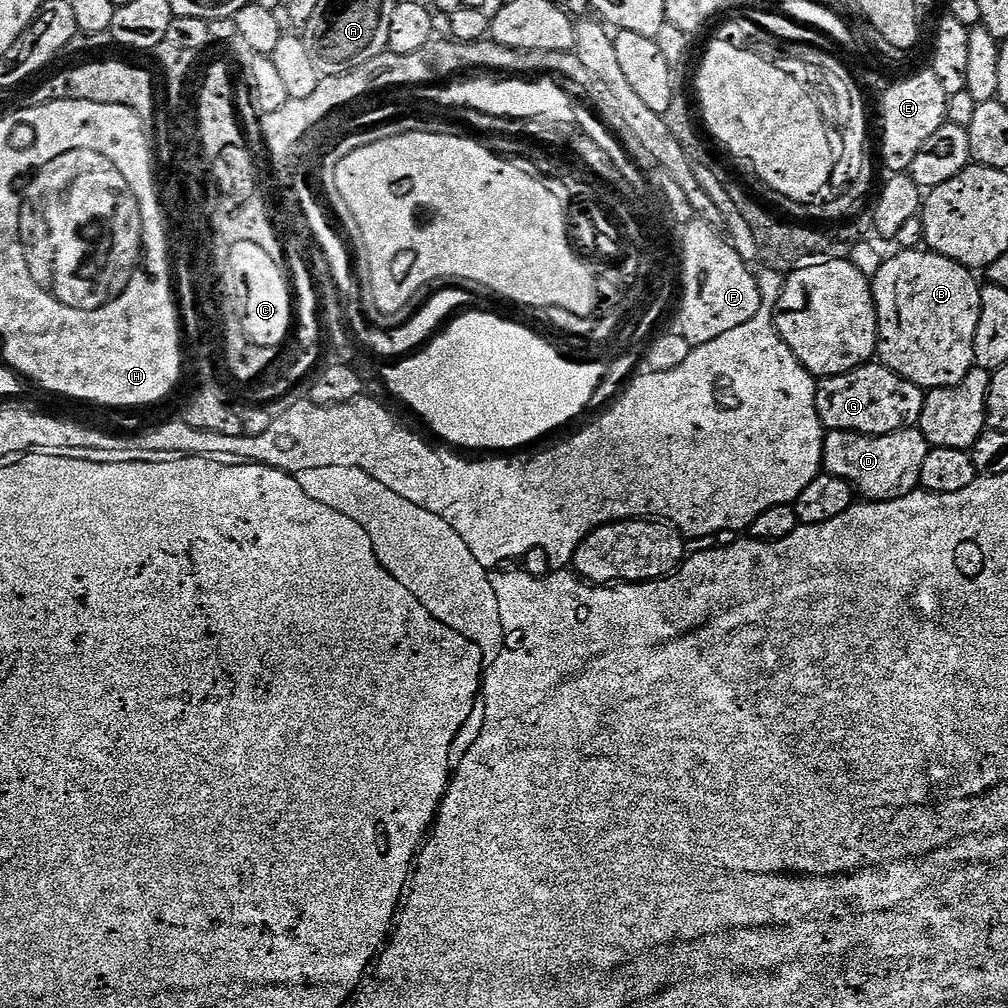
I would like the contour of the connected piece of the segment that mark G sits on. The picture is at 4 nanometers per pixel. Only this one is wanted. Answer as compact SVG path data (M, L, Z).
M869 362L861 368L850 370L846 374L823 377L816 385L816 409L818 418L828 432L846 430L867 436L894 434L903 428L915 428L919 425L922 406L924 405L925 389L906 378L894 375L885 364Z

